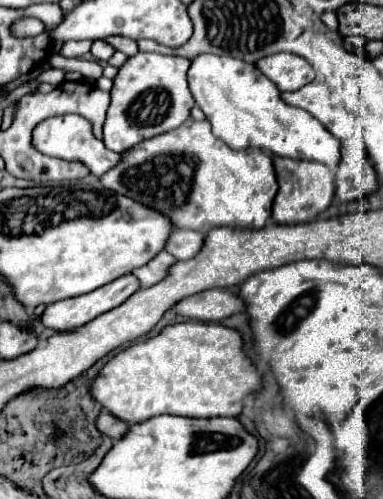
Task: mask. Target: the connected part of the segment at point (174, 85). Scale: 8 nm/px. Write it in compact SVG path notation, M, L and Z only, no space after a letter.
M138 52L128 58L118 70L112 86L112 104L104 122L106 148L124 152L146 138L154 138L182 126L196 106L196 100L188 88L188 68L190 60L180 56Z

